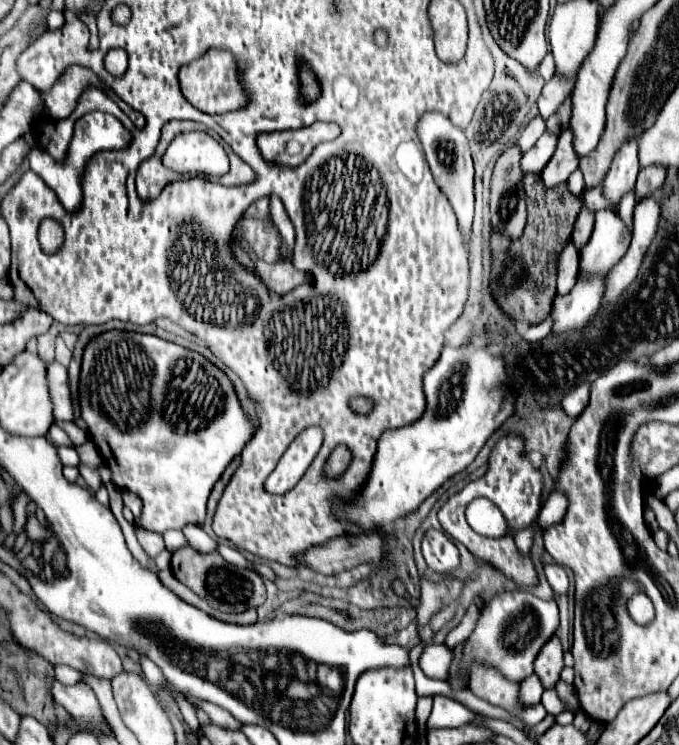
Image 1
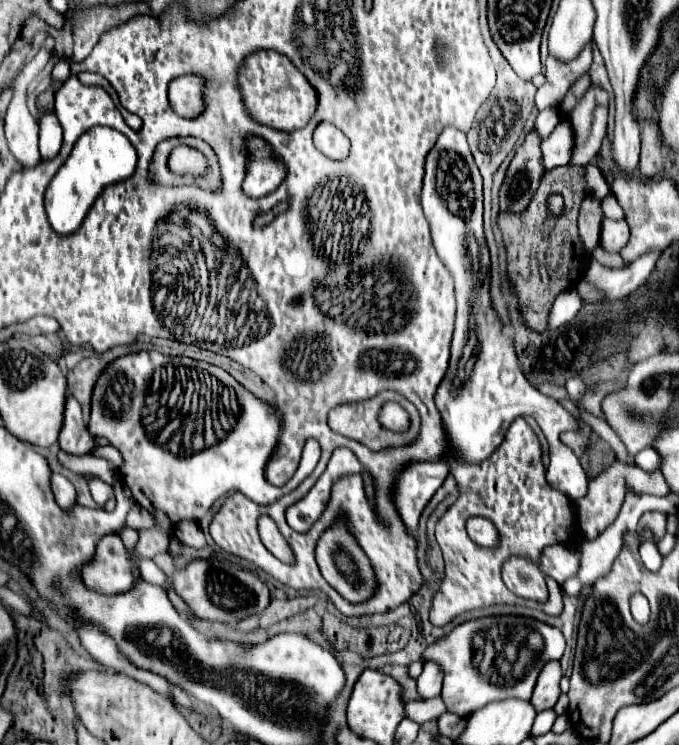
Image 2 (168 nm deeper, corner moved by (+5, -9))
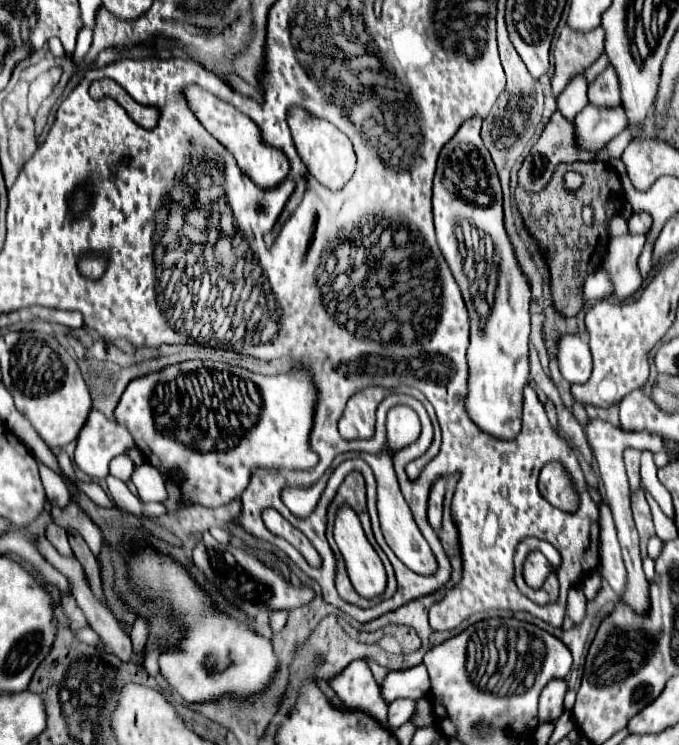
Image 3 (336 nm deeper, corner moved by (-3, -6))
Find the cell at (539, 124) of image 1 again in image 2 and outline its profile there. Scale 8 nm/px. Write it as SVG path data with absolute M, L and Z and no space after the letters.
M558 104L558 106L550 106L550 108L546 108L546 110L542 110L542 112L538 114L534 128L538 130L538 134L540 134L542 138L546 138L546 136L550 136L550 132L556 128L556 124L562 120L562 116L564 116L564 112L562 112L560 104Z

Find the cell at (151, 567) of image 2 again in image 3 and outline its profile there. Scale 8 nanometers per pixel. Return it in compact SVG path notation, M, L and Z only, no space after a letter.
M147 462L135 465L131 480L144 503L164 502L168 497L161 473Z

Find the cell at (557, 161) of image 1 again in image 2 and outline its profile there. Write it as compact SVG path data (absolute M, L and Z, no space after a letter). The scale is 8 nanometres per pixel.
M600 86L588 88L588 92L574 106L570 120L574 124L574 164L586 166L590 156L594 156L606 136L608 126L608 92Z

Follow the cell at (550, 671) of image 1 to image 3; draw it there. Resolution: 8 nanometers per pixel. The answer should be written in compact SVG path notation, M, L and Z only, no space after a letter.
M558 679L558 681L550 681L550 685L546 685L546 689L542 689L540 693L540 707L538 707L538 719L544 721L556 721L560 717L560 713L564 711L562 701L566 695L566 681Z

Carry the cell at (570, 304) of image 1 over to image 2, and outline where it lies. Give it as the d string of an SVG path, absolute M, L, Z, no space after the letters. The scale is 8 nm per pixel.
M652 250L642 256L638 256L632 264L628 264L622 270L612 270L596 260L590 262L590 268L586 270L584 278L588 278L594 286L606 294L608 300L620 300L632 294L638 286L646 282L646 278L652 274L662 250Z

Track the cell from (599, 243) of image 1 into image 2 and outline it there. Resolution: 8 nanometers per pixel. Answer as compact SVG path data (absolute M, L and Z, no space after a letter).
M604 220L602 224L602 236L600 236L600 244L604 250L612 250L612 252L620 252L620 248L628 242L630 238L630 230L626 220Z

